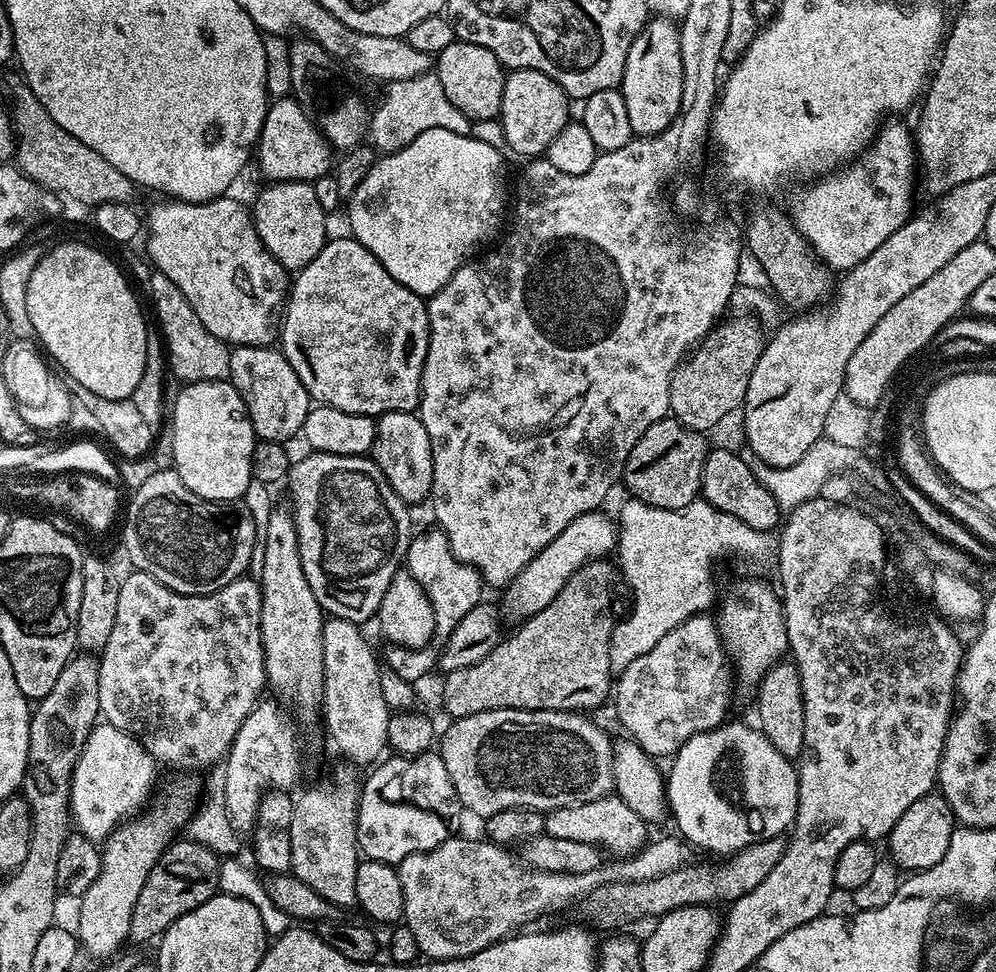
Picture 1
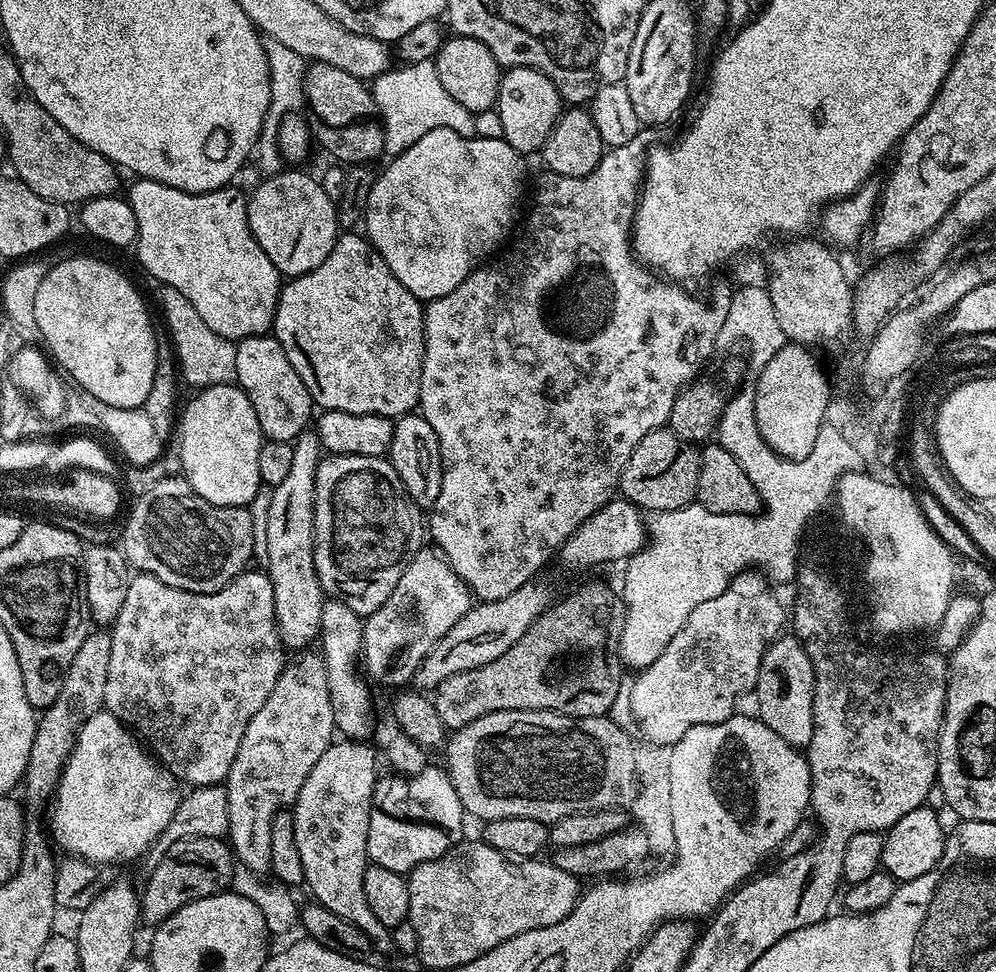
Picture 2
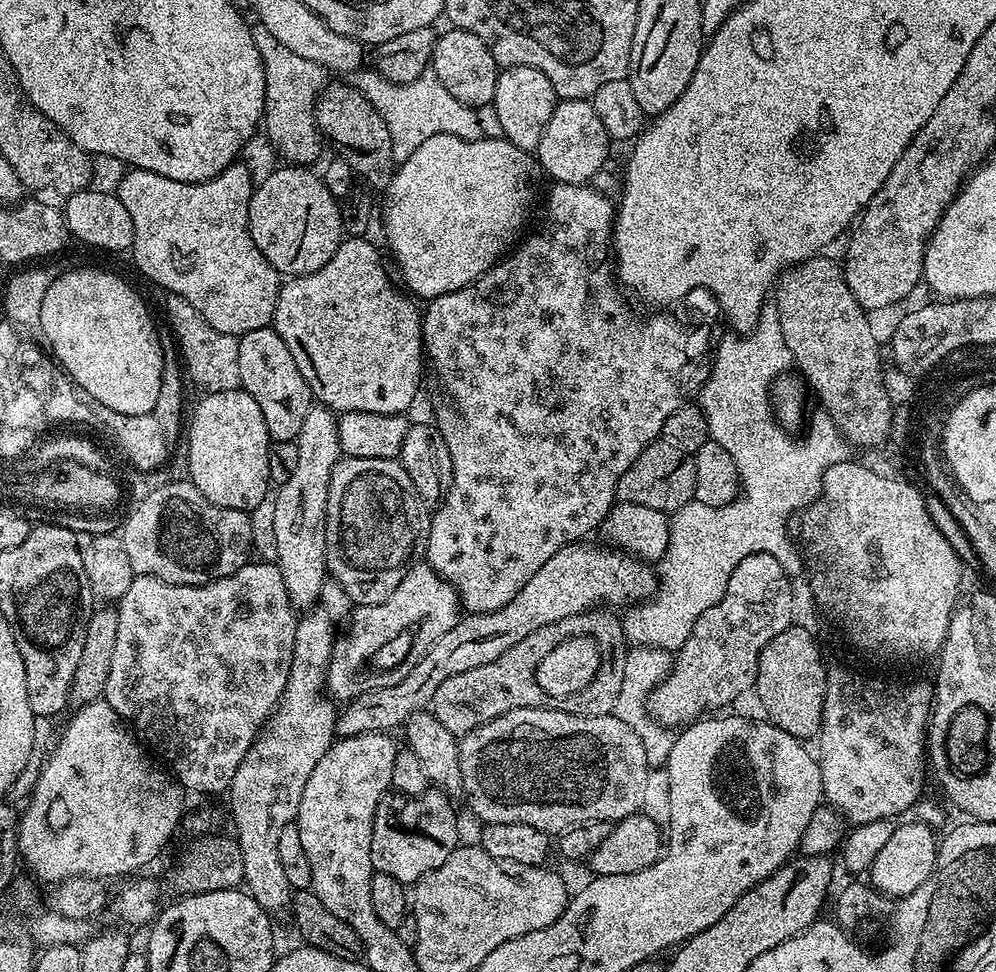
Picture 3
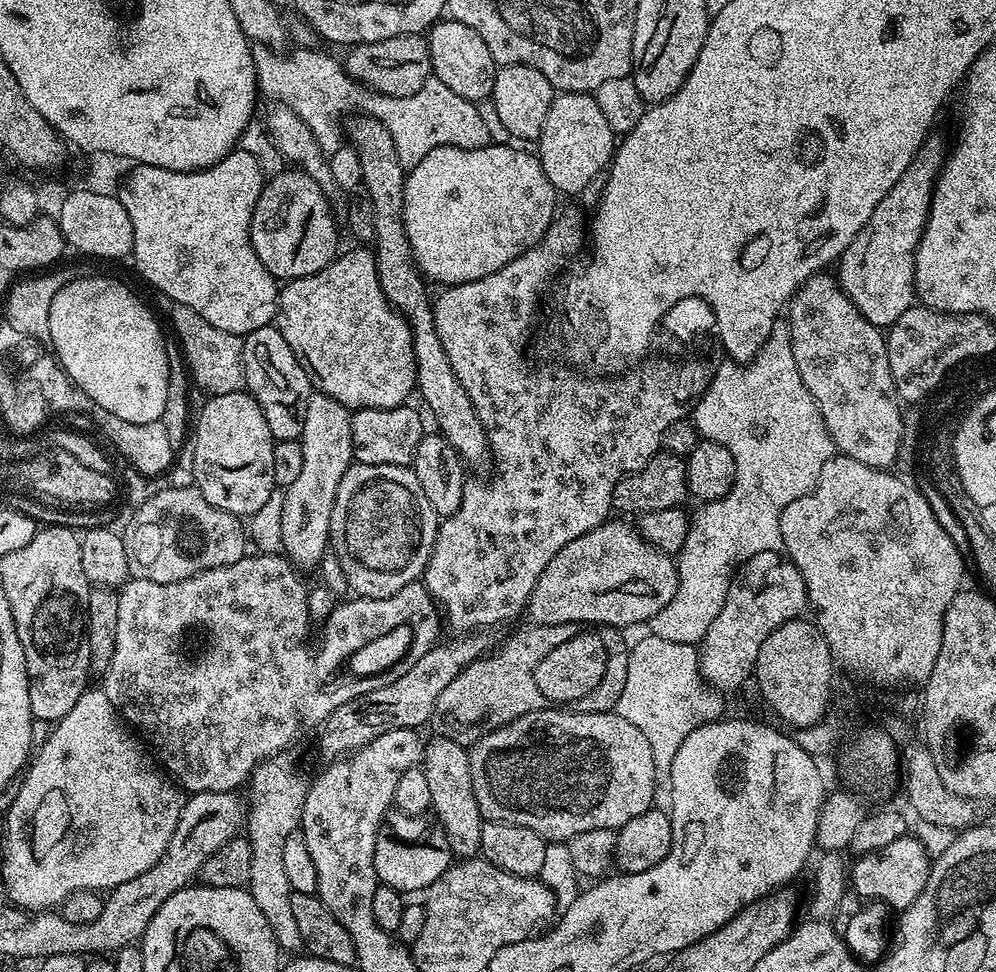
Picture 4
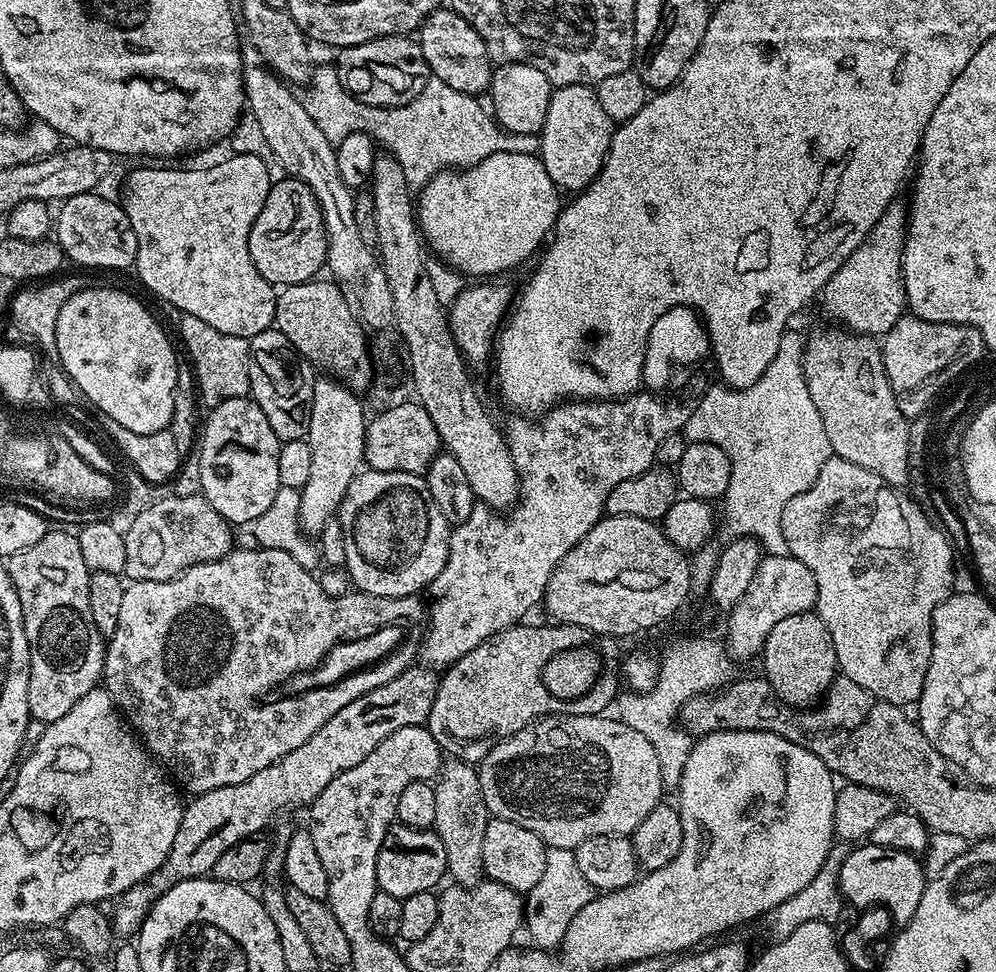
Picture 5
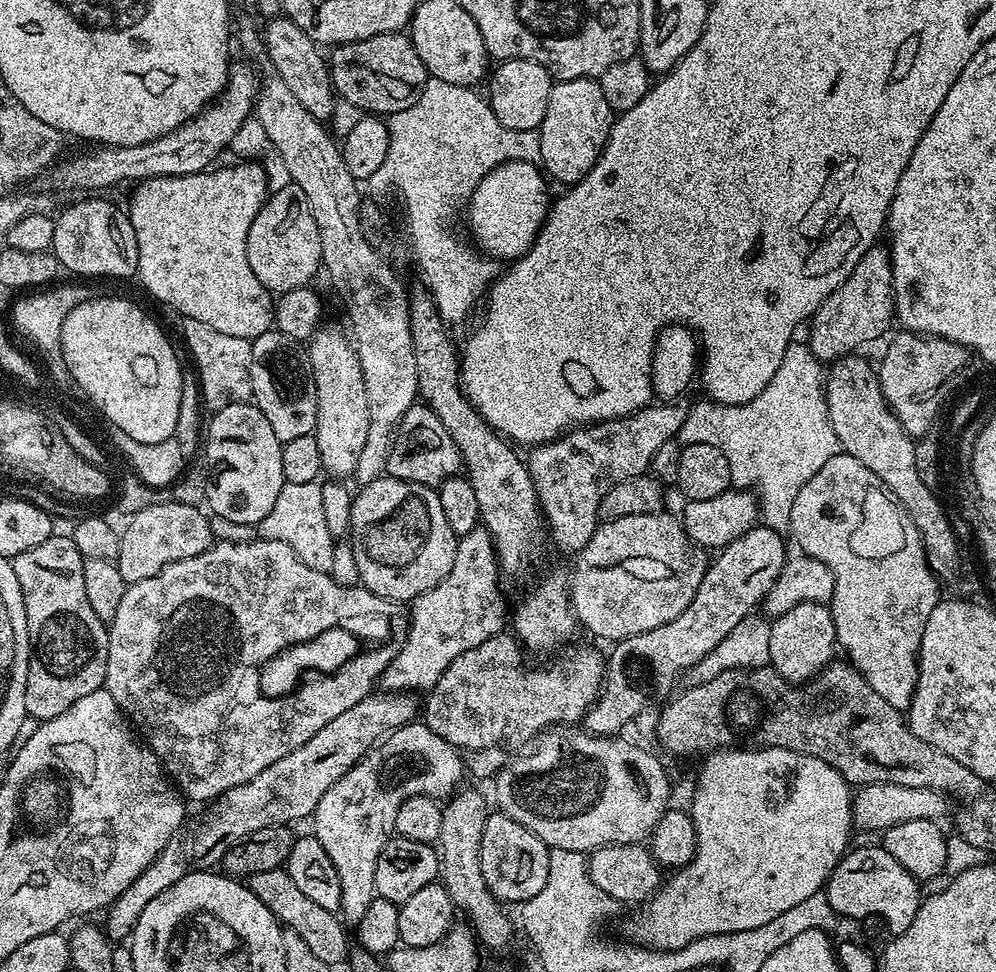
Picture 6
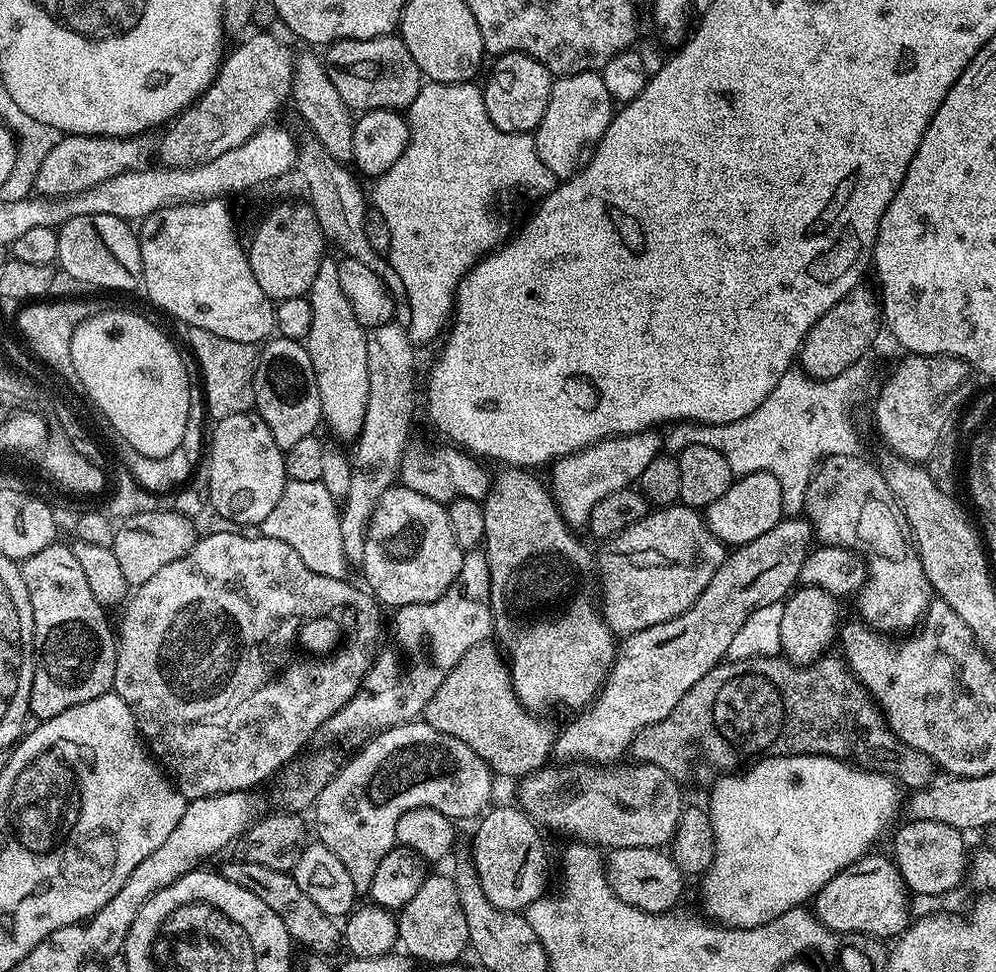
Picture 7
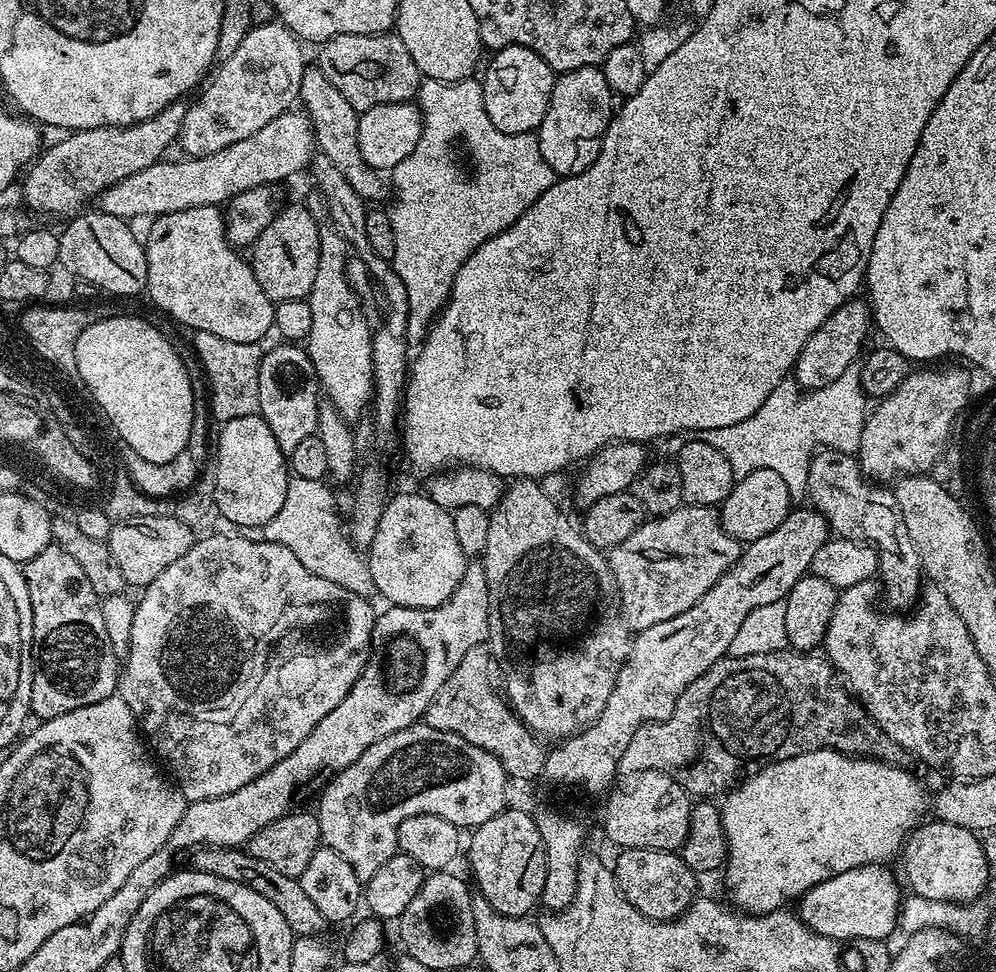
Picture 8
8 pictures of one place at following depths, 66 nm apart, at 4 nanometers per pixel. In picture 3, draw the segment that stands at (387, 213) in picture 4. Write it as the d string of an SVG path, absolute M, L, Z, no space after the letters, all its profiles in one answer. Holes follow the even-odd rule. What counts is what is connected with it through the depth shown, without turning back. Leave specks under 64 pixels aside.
M329 83L324 91L321 92L320 99L316 102L316 126L319 135L323 137L325 141L333 140L338 147L345 148L345 150L340 149L343 150L342 155L344 159L350 162L350 166L356 171L357 177L359 177L361 181L364 181L364 183L368 184L373 190L387 189L388 183L392 180L392 174L398 167L398 162L392 153L390 130L386 126L382 114L378 114L378 110L375 106L371 104L356 87L351 83Z

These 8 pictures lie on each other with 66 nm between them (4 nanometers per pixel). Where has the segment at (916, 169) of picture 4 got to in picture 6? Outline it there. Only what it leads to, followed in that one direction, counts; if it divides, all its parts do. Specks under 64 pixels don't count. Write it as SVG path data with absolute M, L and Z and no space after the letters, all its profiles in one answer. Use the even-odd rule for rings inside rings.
M873 246L862 254L862 258L854 266L854 270L848 275L848 280L838 286L829 296L821 302L818 310L810 318L812 329L808 332L806 343L808 349L816 355L817 361L837 362L853 355L863 344L876 340L891 324L894 324L896 303L892 297L892 262L888 258L888 249L884 246Z

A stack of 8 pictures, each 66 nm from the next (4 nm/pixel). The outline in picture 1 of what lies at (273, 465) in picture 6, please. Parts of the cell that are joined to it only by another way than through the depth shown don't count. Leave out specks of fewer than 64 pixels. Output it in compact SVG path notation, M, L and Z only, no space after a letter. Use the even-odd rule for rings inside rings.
M207 380L197 384L185 383L184 388L170 404L170 424L172 420L172 440L174 471L194 494L207 500L225 502L239 501L250 486L252 478L252 455L258 443L254 426L248 417L246 406L238 390L228 380Z

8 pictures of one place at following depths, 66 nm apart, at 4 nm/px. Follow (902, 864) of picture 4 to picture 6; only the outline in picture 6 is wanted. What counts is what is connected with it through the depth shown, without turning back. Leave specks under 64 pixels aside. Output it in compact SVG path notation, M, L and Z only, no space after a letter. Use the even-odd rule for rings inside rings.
M883 846L855 848L853 847L845 852L836 869L832 871L831 878L828 879L826 895L830 906L835 910L837 917L849 916L859 922L866 921L867 916L877 916L878 919L884 920L884 924L889 928L889 933L892 936L902 934L908 929L910 922L914 922L914 914L918 914L920 909L922 899L922 893L920 893L921 885L916 877L906 871L902 866L902 862L898 862L898 858L894 858L894 854L887 852Z

